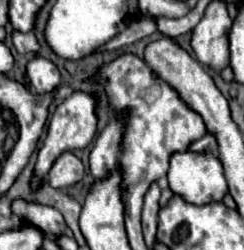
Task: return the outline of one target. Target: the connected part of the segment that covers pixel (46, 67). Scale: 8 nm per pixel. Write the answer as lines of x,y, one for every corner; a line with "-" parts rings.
35,56
33,60
29,60
27,76
37,94
47,94
47,92
55,90
61,82
61,74
59,74
57,66
51,60
41,58
41,56

